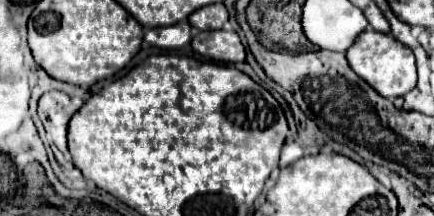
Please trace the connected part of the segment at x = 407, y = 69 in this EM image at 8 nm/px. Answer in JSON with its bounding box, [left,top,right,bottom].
[347,29,417,99]

